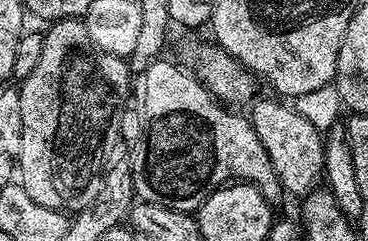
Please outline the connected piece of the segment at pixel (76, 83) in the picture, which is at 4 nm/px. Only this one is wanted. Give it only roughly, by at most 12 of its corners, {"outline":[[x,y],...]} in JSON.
{"outline":[[80,18],[50,22],[18,86],[17,181],[86,209],[133,81]]}

